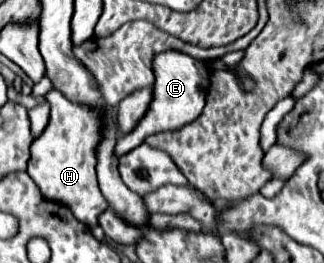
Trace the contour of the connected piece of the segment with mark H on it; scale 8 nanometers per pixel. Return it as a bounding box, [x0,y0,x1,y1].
[27,89,109,229]

